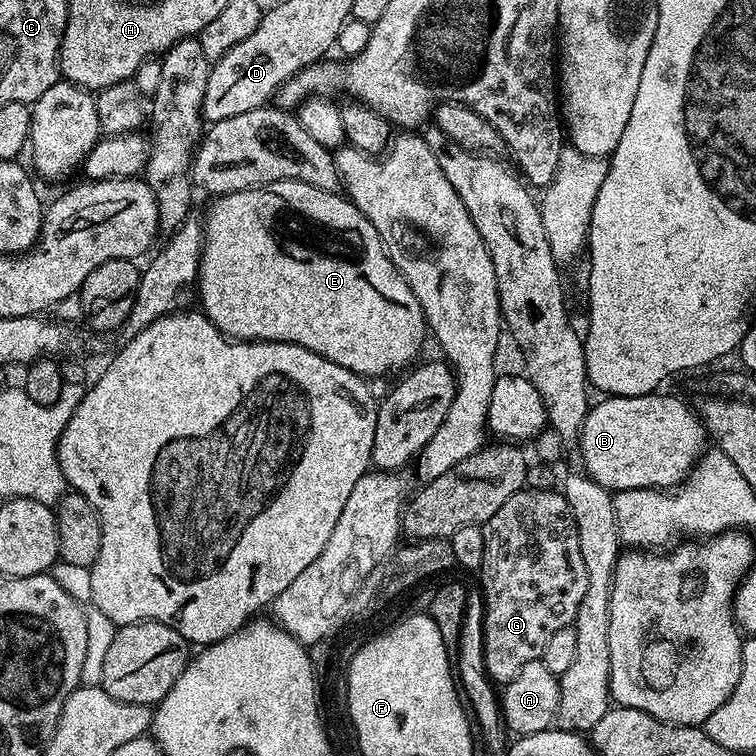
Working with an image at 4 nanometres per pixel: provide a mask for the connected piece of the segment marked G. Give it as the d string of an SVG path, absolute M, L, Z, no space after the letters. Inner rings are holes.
M525 486L482 527L486 554L478 576L484 594L484 670L489 680L503 686L510 683L526 662L539 660L546 642L557 630L575 621L578 606L582 606L582 598L586 598L588 571L578 546L578 526L563 491Z

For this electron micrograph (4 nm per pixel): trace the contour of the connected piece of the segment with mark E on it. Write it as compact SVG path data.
M279 180L259 188L247 188L241 192L217 196L211 202L213 204L208 208L208 217L203 217L202 220L204 249L200 255L198 300L200 296L199 307L219 332L237 342L274 340L277 344L297 344L365 378L384 376L395 368L407 369L417 359L415 356L424 344L424 332L426 336L426 321L424 311L420 309L420 296L414 290L410 290L406 278L388 257L388 251L384 248L378 230L374 230L374 226L360 213L358 206L353 204L347 195L318 190L306 182L297 180Z

